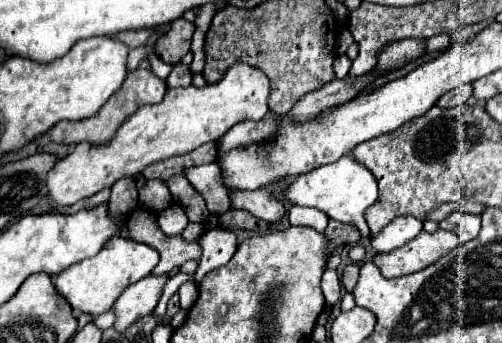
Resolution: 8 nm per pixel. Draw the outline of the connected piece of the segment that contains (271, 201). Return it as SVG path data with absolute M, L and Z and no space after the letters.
M273 184L261 186L257 190L231 190L229 192L231 208L233 210L247 210L255 218L265 220L269 224L279 222L285 214L285 208L275 196L271 196L271 188L273 188Z

